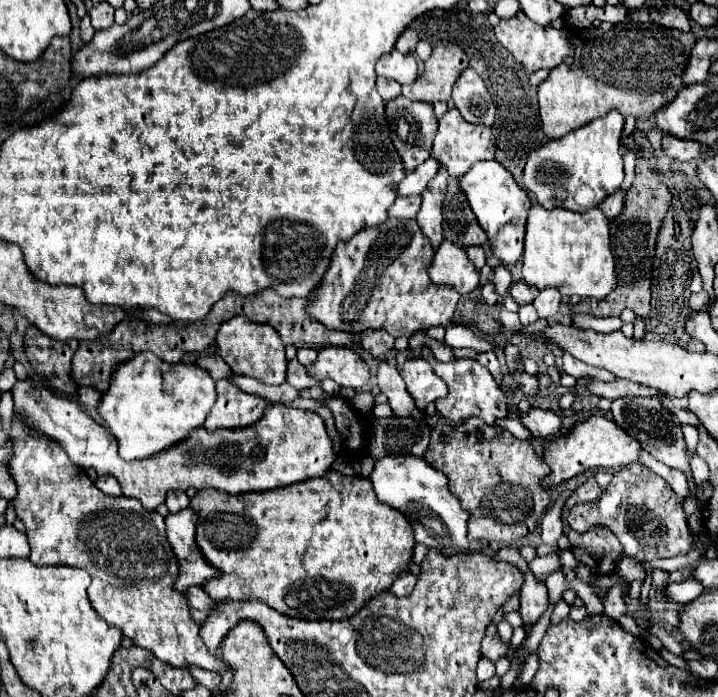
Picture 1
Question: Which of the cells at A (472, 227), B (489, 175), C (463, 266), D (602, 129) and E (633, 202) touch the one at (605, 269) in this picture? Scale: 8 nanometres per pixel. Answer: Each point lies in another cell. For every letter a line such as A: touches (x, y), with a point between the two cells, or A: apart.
A: apart
B: touches (525, 232)
C: apart
D: touches (566, 209)
E: touches (615, 265)

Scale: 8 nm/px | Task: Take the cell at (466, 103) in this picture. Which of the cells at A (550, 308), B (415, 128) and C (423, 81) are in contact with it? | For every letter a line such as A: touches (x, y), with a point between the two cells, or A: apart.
A: apart
B: apart
C: touches (456, 80)

